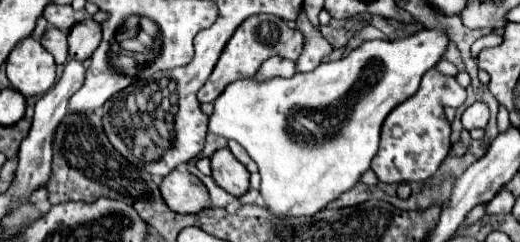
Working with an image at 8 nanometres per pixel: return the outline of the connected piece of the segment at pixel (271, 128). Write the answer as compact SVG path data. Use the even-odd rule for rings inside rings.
M423 28L413 36L363 42L345 58L319 64L313 72L295 74L291 78L273 78L267 82L255 82L253 78L237 80L215 100L209 132L237 140L257 162L261 174L259 192L265 200L265 208L271 210L273 216L299 218L317 214L329 202L353 188L359 182L359 176L369 170L371 158L379 148L383 120L395 106L419 90L421 76L437 66L447 44L449 36L443 28ZM351 90L355 90L359 98L355 98L355 110L351 110L347 126L342 122L336 132L311 142L290 134L288 118L297 111L338 109L346 104Z

